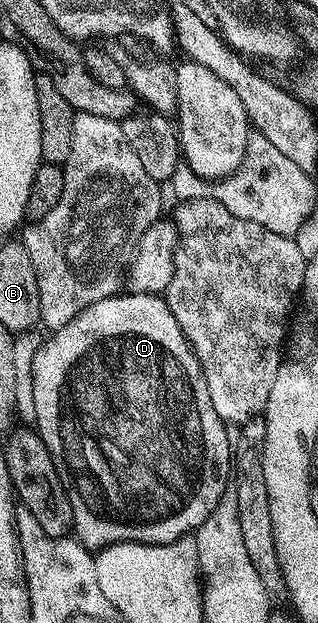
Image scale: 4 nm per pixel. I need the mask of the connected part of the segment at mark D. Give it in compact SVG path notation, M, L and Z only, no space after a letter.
M121 292L114 298L106 300L98 300L94 304L90 304L78 316L74 316L74 320L70 320L70 324L66 324L62 328L51 331L41 341L40 346L36 350L36 355L32 361L32 383L34 384L34 416L36 421L34 429L39 434L40 439L46 444L46 448L50 448L50 456L54 460L54 464L58 468L58 476L68 488L68 499L70 500L70 508L72 509L72 525L74 527L74 537L82 546L87 546L89 551L96 552L105 546L112 546L116 542L150 542L152 544L166 544L173 542L179 538L191 535L199 530L202 523L210 516L210 512L214 512L214 508L222 500L224 491L229 489L230 475L234 470L234 442L230 437L228 439L229 427L220 419L218 412L214 412L214 404L210 404L210 392L206 388L206 380L204 373L200 367L198 356L192 350L192 345L186 340L186 336L182 332L182 328L178 324L178 320L174 320L174 316L170 312L167 301L163 297L154 294L137 294L135 292Z

